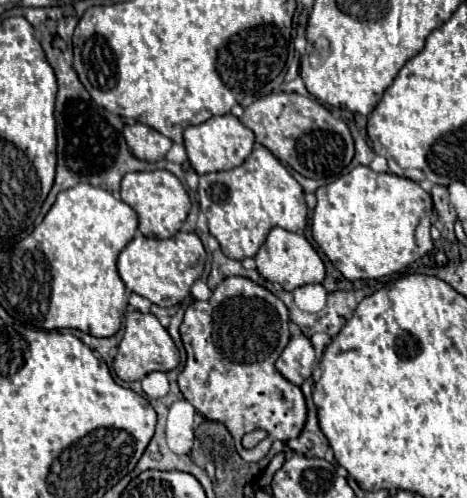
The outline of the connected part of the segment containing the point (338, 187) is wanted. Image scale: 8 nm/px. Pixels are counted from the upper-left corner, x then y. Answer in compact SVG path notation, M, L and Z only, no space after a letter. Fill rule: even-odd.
M366 165L354 167L348 175L335 177L332 182L316 191L316 207L312 217L312 237L318 247L326 253L332 265L348 279L378 279L392 275L414 261L414 231L422 215L432 207L432 197L418 183L408 177L392 173L374 173Z

